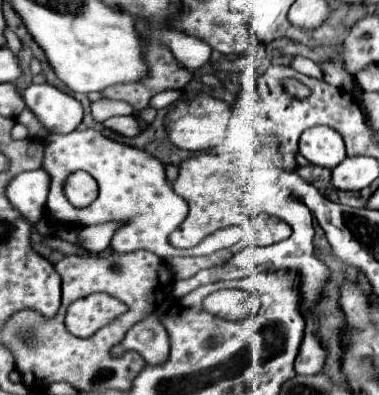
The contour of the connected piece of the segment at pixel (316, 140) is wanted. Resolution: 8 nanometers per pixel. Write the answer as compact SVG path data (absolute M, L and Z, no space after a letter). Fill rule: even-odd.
M311 127L307 129L299 139L299 151L301 155L321 167L337 167L345 157L345 143L341 135L331 127Z

